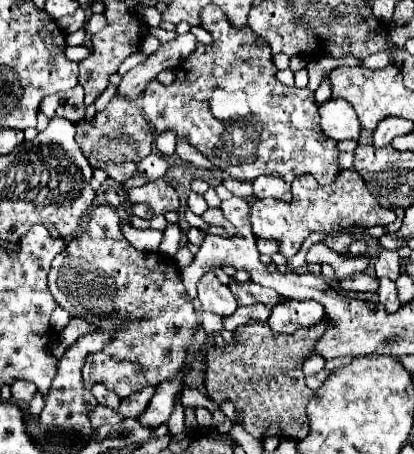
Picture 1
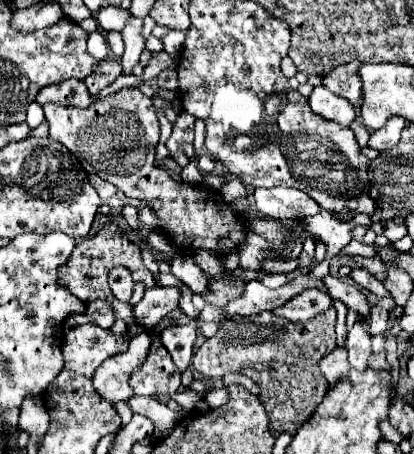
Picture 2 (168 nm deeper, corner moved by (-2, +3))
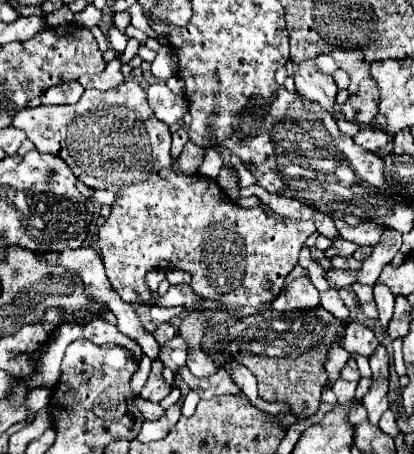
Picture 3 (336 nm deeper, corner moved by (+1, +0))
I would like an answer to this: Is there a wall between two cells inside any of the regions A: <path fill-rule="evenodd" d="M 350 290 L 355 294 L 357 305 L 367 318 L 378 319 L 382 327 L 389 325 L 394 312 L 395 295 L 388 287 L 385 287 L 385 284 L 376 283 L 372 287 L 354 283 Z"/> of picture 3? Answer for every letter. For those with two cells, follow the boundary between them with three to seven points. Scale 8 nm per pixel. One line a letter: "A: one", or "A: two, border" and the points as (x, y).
A: two, border (372, 287), (372, 295), (378, 318)

